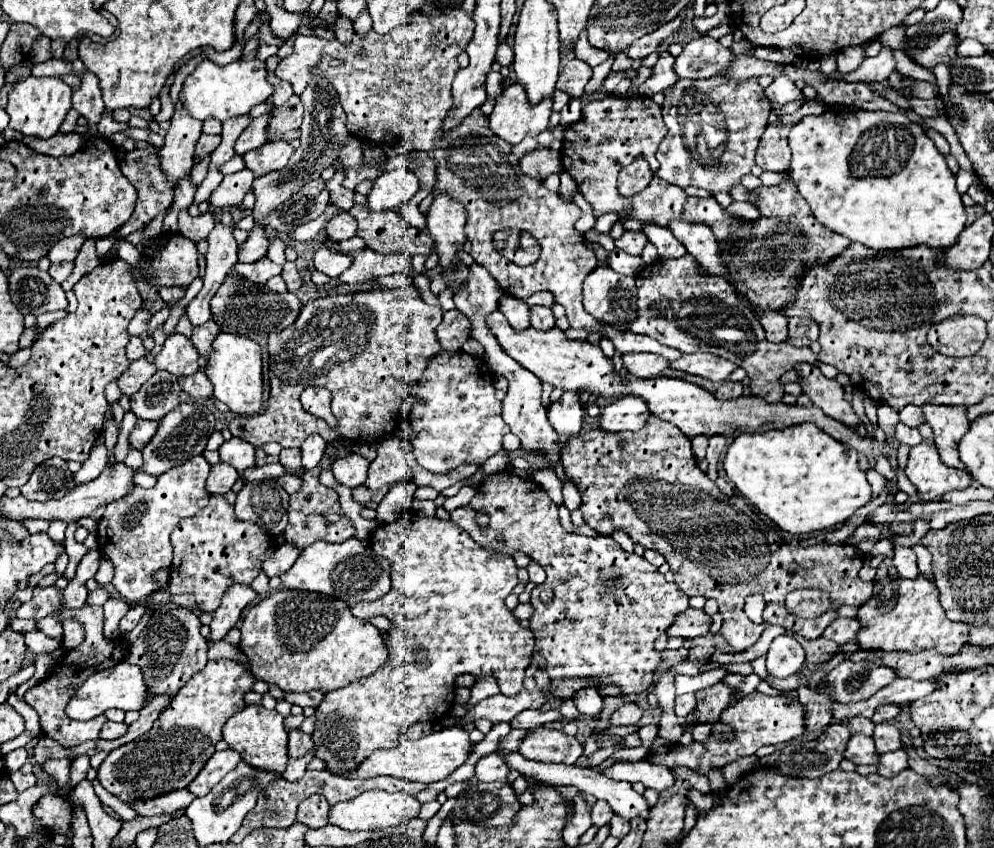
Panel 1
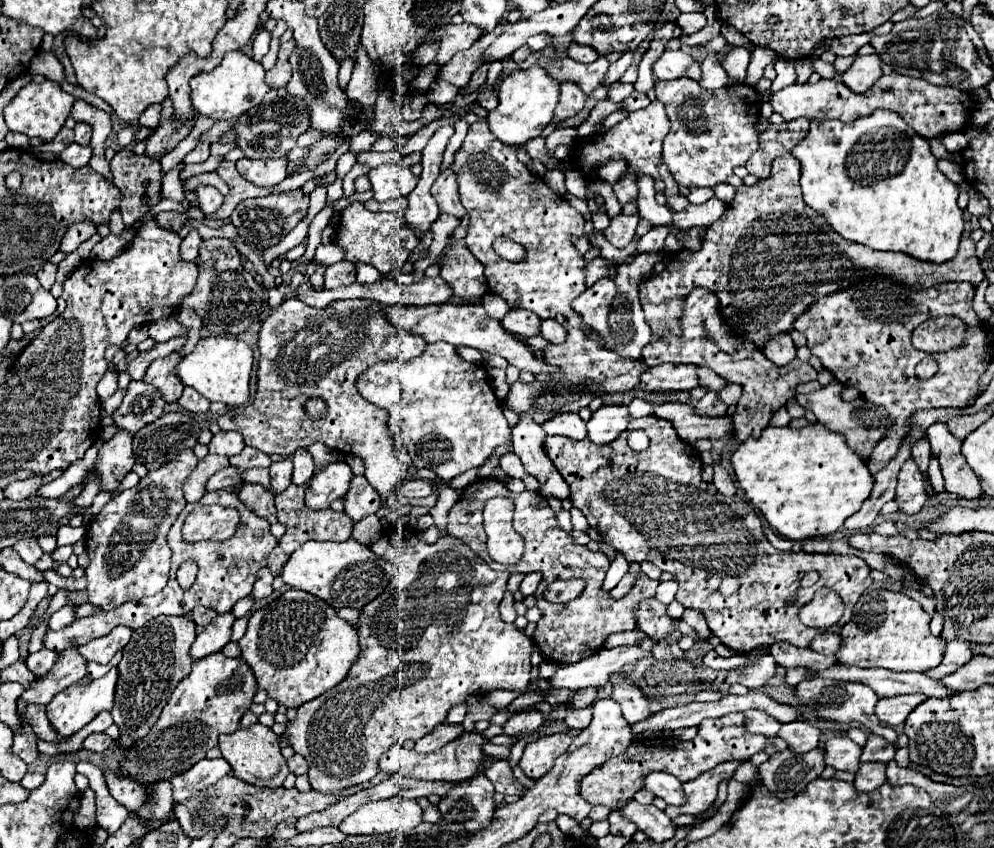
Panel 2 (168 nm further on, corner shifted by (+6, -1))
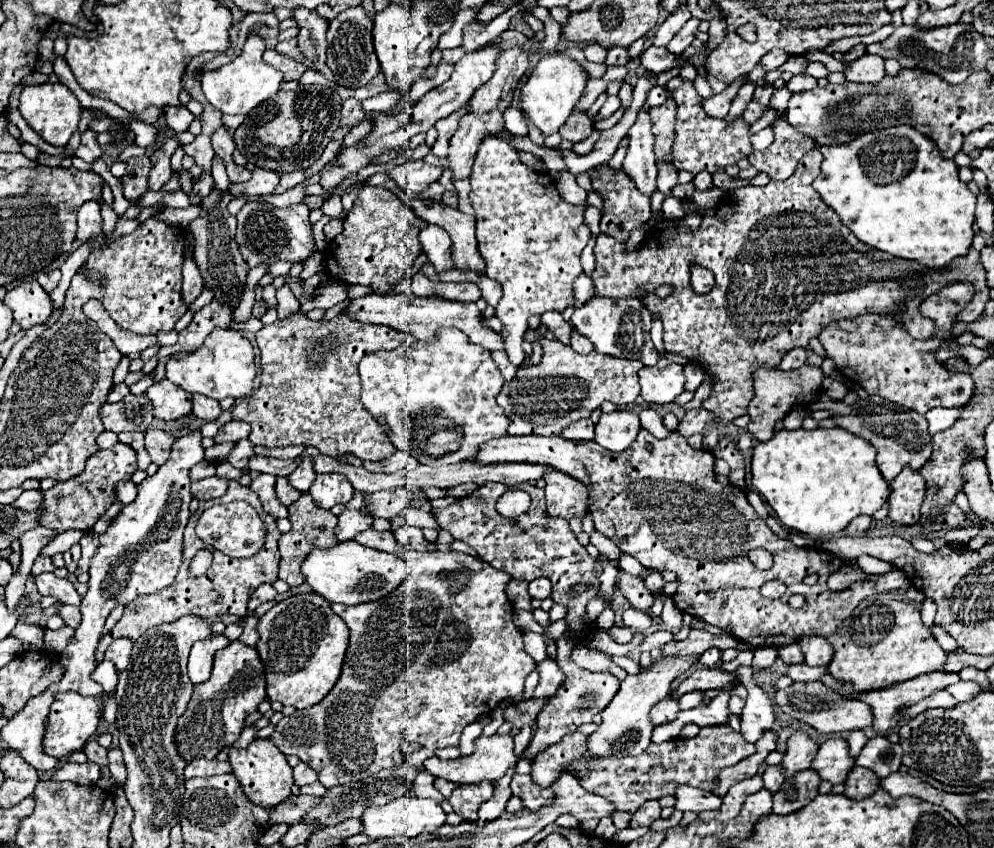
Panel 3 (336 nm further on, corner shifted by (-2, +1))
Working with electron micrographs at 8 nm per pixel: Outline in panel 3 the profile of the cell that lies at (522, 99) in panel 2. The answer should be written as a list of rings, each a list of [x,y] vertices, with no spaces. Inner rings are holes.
[[[548,54],[540,60],[540,64],[530,74],[530,78],[520,88],[520,108],[522,108],[524,116],[544,136],[550,136],[550,134],[558,132],[558,128],[564,124],[564,120],[570,116],[570,112],[578,104],[582,90],[586,86],[586,80],[588,80],[588,74],[576,60],[572,60],[564,54]]]

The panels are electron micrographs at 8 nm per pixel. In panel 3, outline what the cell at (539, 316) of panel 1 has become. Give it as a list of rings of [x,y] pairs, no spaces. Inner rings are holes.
[[[572,330],[572,334],[570,334],[570,346],[572,346],[576,352],[580,352],[580,354],[588,354],[588,352],[594,350],[592,342],[590,342],[588,338],[580,336],[580,332],[576,332],[576,330]]]

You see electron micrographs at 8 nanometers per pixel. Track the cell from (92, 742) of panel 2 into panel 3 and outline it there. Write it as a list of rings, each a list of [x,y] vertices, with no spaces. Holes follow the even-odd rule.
[[[88,740],[88,744],[84,746],[84,752],[86,752],[88,760],[94,762],[94,764],[98,764],[102,770],[108,768],[108,758],[106,758],[108,750],[104,746],[100,746],[96,740]]]

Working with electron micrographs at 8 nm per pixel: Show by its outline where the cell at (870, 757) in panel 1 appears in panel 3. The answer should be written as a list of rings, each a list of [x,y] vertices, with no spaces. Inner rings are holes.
[[[828,738],[822,742],[812,762],[812,768],[820,774],[820,778],[832,784],[844,782],[852,766],[856,766],[856,758],[852,758],[850,746],[844,738]]]

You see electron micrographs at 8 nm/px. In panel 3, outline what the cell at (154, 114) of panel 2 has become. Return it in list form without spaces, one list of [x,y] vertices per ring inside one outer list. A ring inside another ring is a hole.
[[[184,106],[164,108],[162,116],[164,116],[166,126],[170,126],[174,132],[184,132],[184,130],[188,130],[188,126],[190,126],[192,120],[194,120],[194,114],[192,114],[188,108],[184,108]]]

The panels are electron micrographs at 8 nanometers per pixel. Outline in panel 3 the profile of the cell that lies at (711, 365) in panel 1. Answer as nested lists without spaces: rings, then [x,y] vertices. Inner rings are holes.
[[[662,358],[656,366],[642,368],[638,372],[642,392],[640,396],[648,404],[668,404],[674,402],[676,396],[684,392],[686,376],[684,376],[684,366],[672,364],[666,358]]]

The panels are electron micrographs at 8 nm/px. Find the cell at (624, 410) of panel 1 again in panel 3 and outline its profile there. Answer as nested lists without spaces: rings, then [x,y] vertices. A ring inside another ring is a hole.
[[[614,410],[610,414],[600,416],[594,440],[610,452],[622,452],[632,444],[638,430],[640,430],[640,420],[636,412]]]

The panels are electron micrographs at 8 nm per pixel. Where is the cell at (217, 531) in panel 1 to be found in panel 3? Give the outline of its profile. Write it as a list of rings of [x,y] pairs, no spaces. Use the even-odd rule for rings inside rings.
[[[230,480],[228,482],[228,492],[220,498],[220,502],[234,502],[234,500],[248,502],[258,512],[258,516],[262,518],[262,522],[266,526],[264,548],[260,548],[260,552],[256,556],[250,556],[250,558],[230,558],[230,556],[224,556],[222,552],[210,550],[214,554],[214,562],[212,562],[210,570],[206,572],[206,576],[200,576],[200,578],[190,576],[188,574],[188,564],[194,558],[194,518],[206,508],[206,504],[210,504],[210,502],[200,502],[200,508],[192,514],[192,518],[190,518],[190,522],[188,522],[188,526],[184,530],[184,560],[182,560],[182,566],[178,570],[178,576],[176,576],[174,584],[164,588],[164,590],[160,590],[160,592],[154,592],[154,594],[148,594],[148,596],[140,596],[140,598],[136,598],[132,604],[128,604],[124,608],[124,614],[122,614],[121,619],[98,643],[95,652],[98,663],[104,659],[108,646],[116,638],[127,637],[136,640],[148,628],[158,626],[162,622],[174,622],[174,620],[178,620],[178,618],[182,618],[186,614],[200,616],[200,618],[218,618],[222,614],[234,614],[234,616],[246,616],[248,614],[246,604],[248,604],[252,592],[260,584],[274,582],[278,578],[278,560],[280,560],[280,556],[278,556],[278,540],[280,540],[282,532],[278,530],[274,518],[262,510],[262,504],[260,504],[258,496],[250,488],[240,486],[238,482]]]

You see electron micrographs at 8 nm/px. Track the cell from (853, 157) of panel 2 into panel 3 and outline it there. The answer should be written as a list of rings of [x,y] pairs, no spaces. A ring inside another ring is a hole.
[[[912,124],[880,128],[864,132],[846,144],[818,146],[824,162],[820,176],[812,182],[820,198],[840,216],[854,236],[882,252],[898,258],[916,260],[926,268],[944,268],[954,258],[964,256],[974,238],[974,206],[976,196],[958,178],[958,166],[936,152],[936,144],[928,136],[920,136]]]

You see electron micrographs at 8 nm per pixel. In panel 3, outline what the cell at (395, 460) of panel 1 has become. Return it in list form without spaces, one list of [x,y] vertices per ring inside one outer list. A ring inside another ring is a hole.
[[[354,492],[352,500],[346,504],[346,510],[338,516],[338,528],[336,528],[338,542],[352,540],[358,532],[372,526],[372,522],[374,522],[372,516],[364,516],[364,512],[360,512],[360,508],[364,508],[364,496],[368,496],[368,494]]]

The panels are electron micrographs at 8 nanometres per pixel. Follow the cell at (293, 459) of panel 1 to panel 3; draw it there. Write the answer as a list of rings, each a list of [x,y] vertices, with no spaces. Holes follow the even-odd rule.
[[[278,476],[278,478],[276,478],[276,494],[278,494],[278,498],[280,498],[280,502],[282,502],[284,506],[290,506],[290,504],[296,502],[298,496],[300,496],[300,492],[296,492],[296,488],[292,488],[292,486],[288,484],[288,476]]]

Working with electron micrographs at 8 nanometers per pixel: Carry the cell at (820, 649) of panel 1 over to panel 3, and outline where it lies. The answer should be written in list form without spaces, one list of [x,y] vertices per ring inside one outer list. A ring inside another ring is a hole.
[[[788,644],[784,648],[778,648],[778,658],[784,664],[802,664],[804,652],[800,652],[800,644]]]

